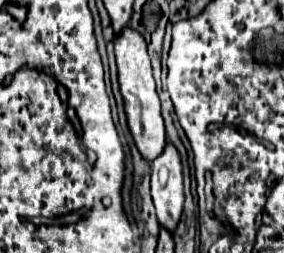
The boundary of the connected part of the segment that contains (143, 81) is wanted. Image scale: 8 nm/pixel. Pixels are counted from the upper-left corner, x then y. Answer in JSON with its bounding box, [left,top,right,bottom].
[114,25,166,161]

